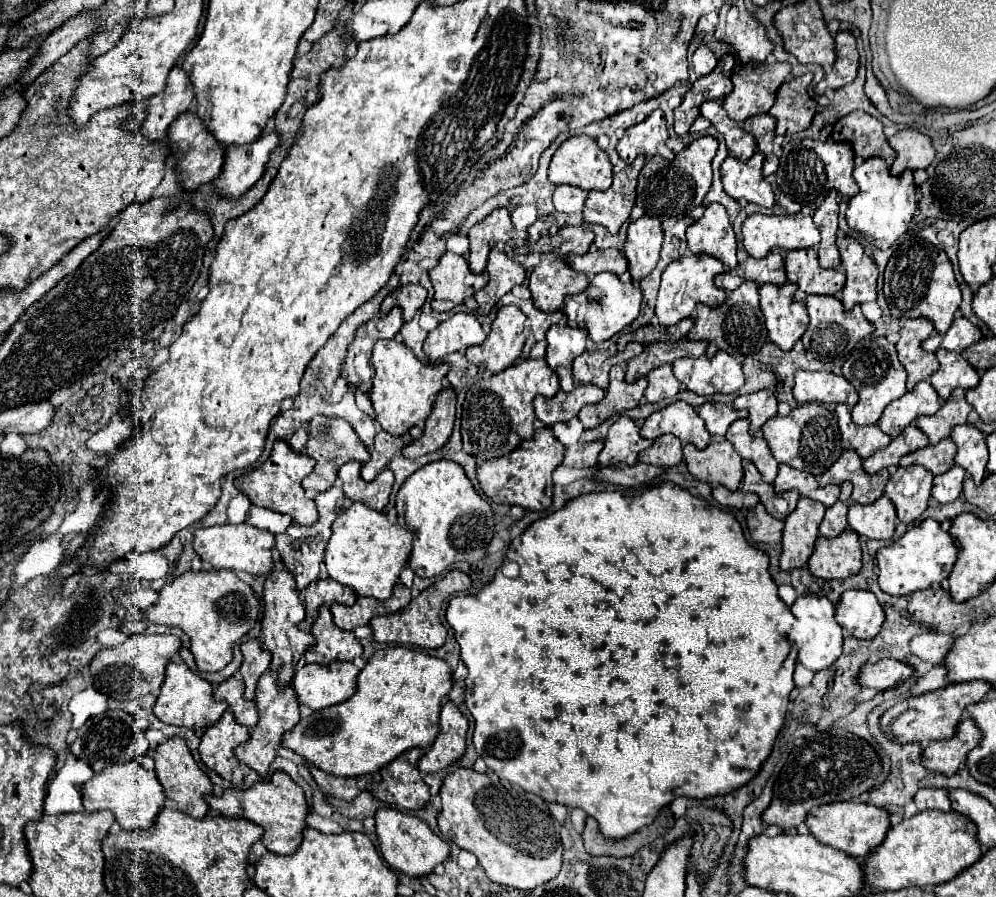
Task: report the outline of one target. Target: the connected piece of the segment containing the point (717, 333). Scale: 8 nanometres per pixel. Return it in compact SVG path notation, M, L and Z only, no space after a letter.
M748 281L742 283L738 289L734 289L726 303L722 303L720 307L706 307L706 305L698 305L696 307L696 321L694 321L694 329L692 333L688 333L688 339L704 339L704 341L712 341L716 343L716 347L720 351L726 351L728 355L740 359L740 357L748 357L748 355L756 355L756 351L760 351L760 347L768 341L768 333L766 333L766 325L764 325L764 315L760 311L760 299L758 299L758 285Z

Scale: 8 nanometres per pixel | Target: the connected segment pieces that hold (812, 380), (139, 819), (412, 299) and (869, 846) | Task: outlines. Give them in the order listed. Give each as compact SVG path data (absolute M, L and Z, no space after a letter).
M796 371L794 375L794 399L798 403L848 403L858 401L858 393L844 377L832 371Z
M136 761L128 763L116 763L108 767L106 771L94 775L84 787L82 787L82 803L84 809L90 811L112 811L116 821L126 831L142 831L152 827L156 821L156 815L164 809L164 791L154 771L146 771Z
M402 285L388 295L380 307L380 313L388 313L392 307L402 309L402 319L410 321L414 313L424 305L426 289L422 285Z
M842 801L842 803L828 803L812 809L806 817L806 825L820 843L846 851L852 857L866 857L884 841L886 831L890 827L890 813L870 803Z

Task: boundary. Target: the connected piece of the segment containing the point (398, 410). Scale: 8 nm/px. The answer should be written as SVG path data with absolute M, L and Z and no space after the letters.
M396 339L376 341L370 361L376 369L370 401L376 411L376 421L382 425L382 429L388 431L390 435L400 437L410 427L426 421L432 411L432 403L436 395L442 391L442 379L450 371L450 365L446 363L424 365L414 357L412 351L408 351L408 347L404 347L404 343Z

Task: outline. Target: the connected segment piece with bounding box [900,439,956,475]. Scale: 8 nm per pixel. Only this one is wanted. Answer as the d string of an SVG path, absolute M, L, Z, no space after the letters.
M944 439L936 445L928 445L916 453L908 453L902 457L900 465L922 465L928 469L932 475L942 475L954 465L954 455L956 455L956 445L952 439Z

